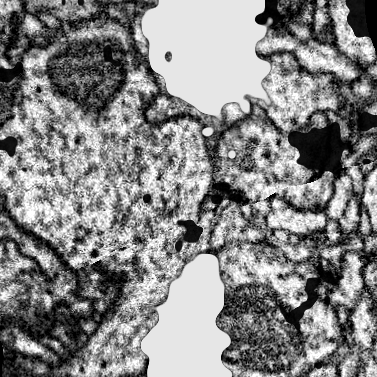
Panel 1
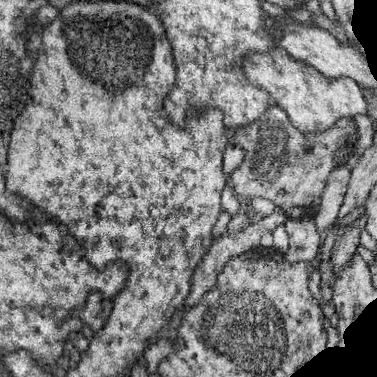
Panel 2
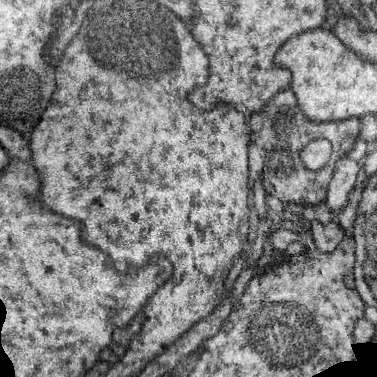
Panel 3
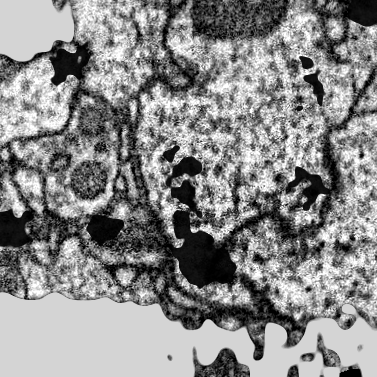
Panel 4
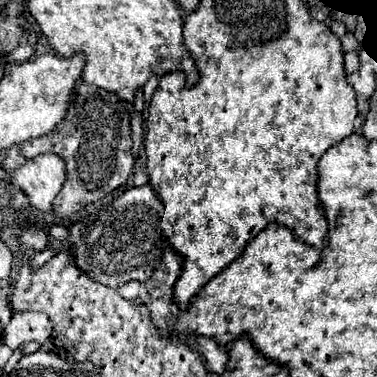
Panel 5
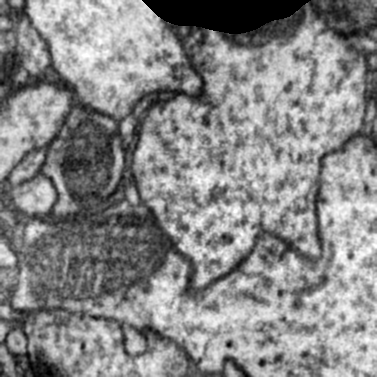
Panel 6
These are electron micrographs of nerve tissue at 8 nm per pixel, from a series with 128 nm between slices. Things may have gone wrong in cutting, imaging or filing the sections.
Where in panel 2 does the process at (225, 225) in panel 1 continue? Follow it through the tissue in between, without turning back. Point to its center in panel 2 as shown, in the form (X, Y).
(241, 235)

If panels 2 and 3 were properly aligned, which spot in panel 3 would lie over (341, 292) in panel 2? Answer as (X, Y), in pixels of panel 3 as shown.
(365, 276)

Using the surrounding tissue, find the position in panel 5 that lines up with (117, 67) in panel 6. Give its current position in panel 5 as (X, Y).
(113, 42)

